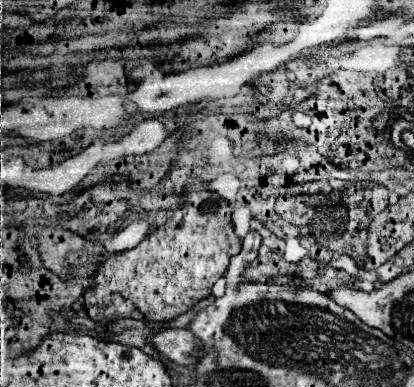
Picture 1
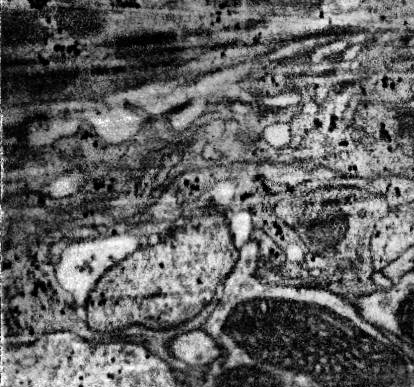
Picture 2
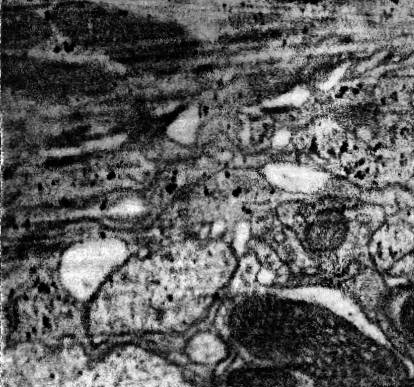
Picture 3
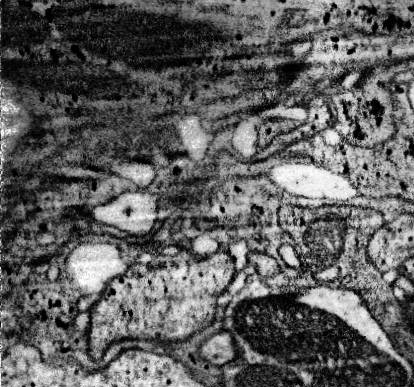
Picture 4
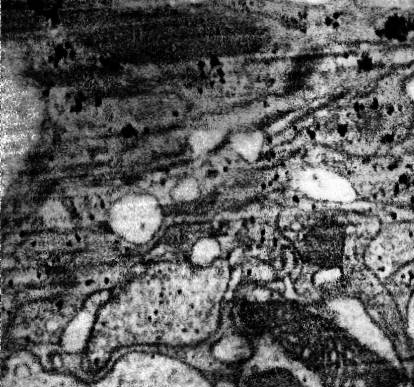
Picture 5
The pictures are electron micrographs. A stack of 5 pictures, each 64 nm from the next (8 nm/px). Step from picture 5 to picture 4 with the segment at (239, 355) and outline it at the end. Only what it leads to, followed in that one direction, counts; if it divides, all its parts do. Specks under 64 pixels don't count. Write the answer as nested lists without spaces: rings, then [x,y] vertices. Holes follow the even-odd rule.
[[[218,332],[218,334],[212,334],[210,338],[206,338],[200,348],[198,348],[198,354],[204,362],[208,364],[214,364],[214,366],[222,366],[230,360],[234,360],[236,356],[236,350],[234,350],[234,340],[228,332]]]

